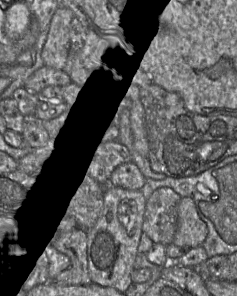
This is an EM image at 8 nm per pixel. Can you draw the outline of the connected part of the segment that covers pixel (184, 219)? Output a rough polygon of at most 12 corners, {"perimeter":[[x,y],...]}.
{"perimeter":[[182,197],[172,244],[199,247],[207,225],[193,199]]}

